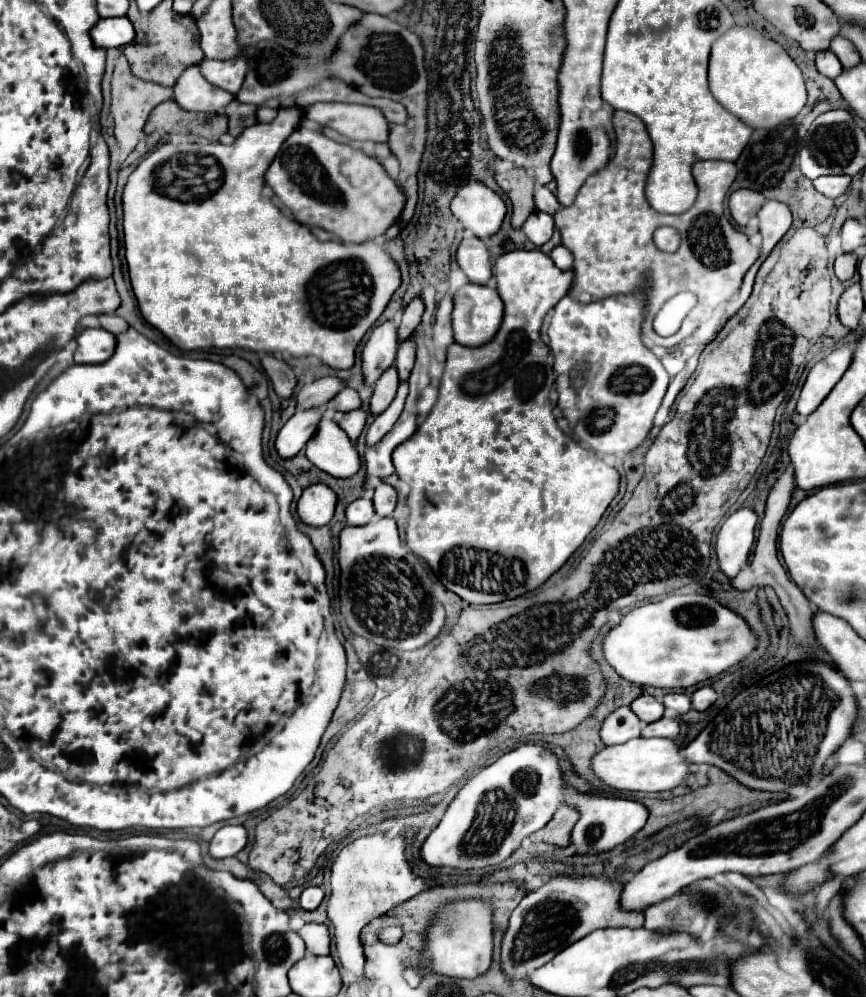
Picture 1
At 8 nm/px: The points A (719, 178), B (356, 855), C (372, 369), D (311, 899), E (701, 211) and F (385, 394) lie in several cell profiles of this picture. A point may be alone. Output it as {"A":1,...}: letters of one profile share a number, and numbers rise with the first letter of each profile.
{"A":1,"B":2,"C":3,"D":4,"E":1,"F":5}

